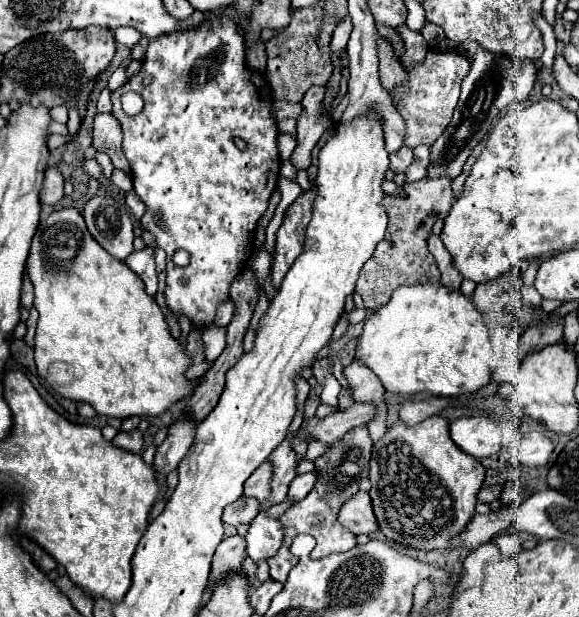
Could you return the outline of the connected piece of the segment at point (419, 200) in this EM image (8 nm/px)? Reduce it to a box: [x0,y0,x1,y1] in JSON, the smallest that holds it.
[357,177,457,309]

